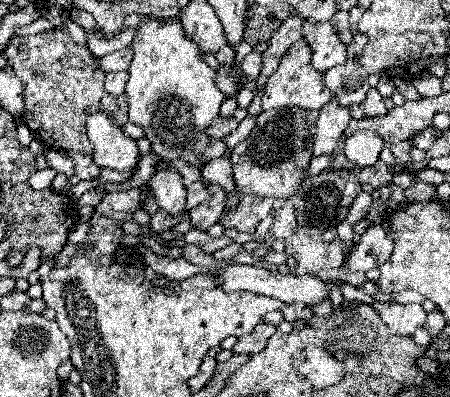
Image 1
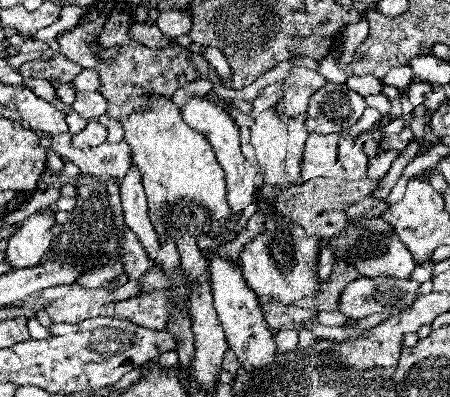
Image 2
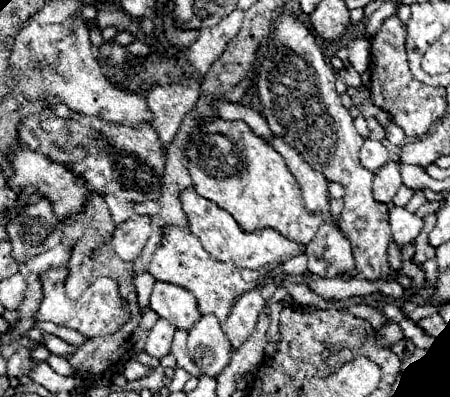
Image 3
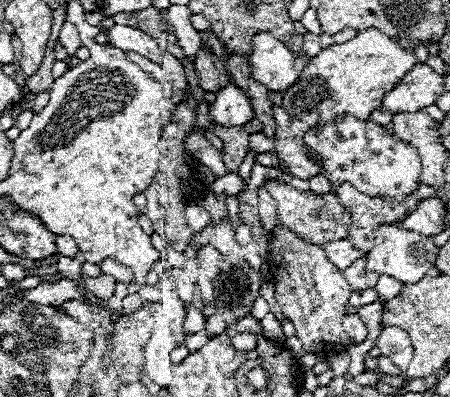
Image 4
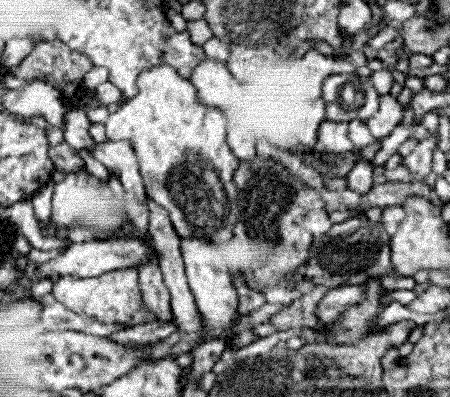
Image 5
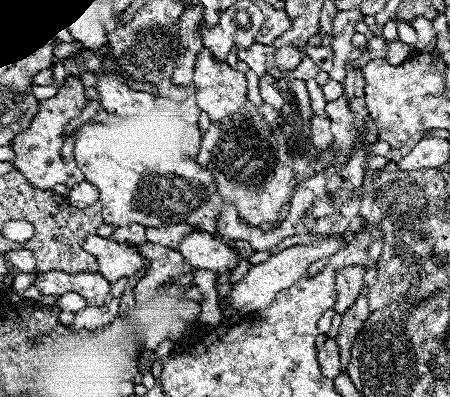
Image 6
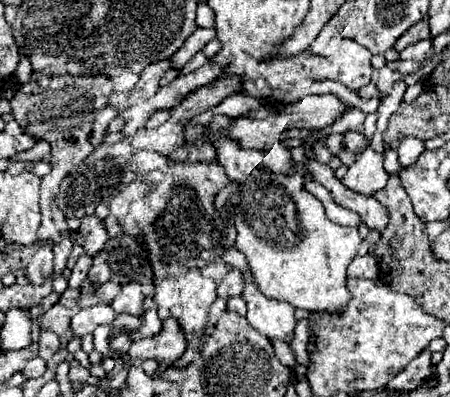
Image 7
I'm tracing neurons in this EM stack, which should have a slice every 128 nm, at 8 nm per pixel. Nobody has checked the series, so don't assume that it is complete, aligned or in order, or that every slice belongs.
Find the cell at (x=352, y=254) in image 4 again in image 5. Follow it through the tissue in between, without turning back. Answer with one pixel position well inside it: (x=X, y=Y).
(x=335, y=136)

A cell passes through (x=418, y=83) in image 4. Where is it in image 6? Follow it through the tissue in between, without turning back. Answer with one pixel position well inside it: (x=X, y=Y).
(x=117, y=98)

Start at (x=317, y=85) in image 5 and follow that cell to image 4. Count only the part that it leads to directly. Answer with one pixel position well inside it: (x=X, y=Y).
(x=426, y=220)

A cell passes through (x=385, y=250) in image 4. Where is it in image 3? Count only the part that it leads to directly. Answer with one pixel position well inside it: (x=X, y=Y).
(x=207, y=348)

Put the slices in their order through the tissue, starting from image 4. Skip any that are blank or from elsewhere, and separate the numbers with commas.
4, 1, 6, 7, 5, 2, 3

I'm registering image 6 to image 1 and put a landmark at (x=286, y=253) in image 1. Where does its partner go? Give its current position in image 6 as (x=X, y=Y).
(x=318, y=216)

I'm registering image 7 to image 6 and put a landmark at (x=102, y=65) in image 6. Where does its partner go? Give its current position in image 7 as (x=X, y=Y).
(x=286, y=380)

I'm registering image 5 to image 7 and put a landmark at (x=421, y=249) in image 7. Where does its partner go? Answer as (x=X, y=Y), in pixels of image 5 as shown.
(x=53, y=98)

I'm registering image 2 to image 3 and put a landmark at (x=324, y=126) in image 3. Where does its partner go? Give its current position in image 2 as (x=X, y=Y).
(x=90, y=190)

